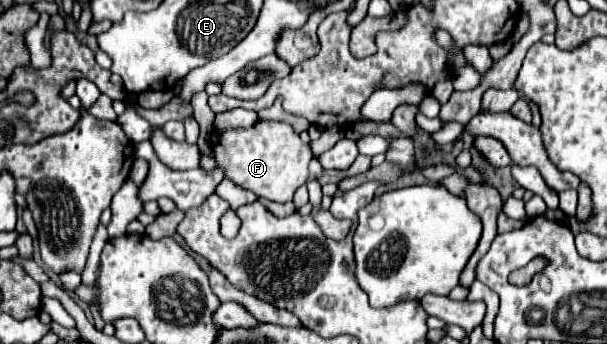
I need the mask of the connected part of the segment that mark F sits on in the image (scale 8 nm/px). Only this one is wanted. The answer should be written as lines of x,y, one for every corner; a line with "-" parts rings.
257,121
247,129
213,129
209,133
209,141
223,175
235,185
253,191
257,197
287,203
293,199
293,193
307,183
309,163
313,159
311,145
303,143
299,133
295,133
287,123

